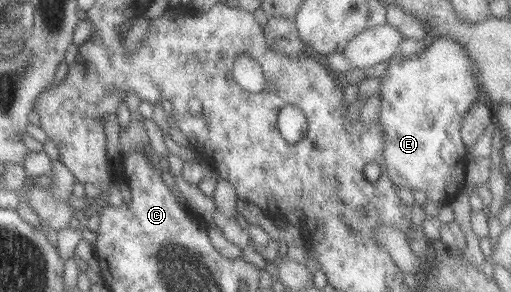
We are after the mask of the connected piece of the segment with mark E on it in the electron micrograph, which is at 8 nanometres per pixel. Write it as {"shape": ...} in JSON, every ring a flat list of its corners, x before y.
{"shape":[[447,37,430,38,426,49,422,50,418,55,414,57,402,57,400,54,395,53,392,57,387,59,386,71,379,77,379,84,377,89,377,98,380,105,378,109,378,126,382,130,382,140,384,140,384,147,382,147,382,162,384,162,384,170,386,170,386,176,390,179,390,182,394,187,400,190,405,189,414,191,422,191,426,200,430,200,436,204,436,206,445,206,454,200,454,197,459,192,459,189,464,186,464,172,467,149,462,144,460,138,460,122,462,121,462,115,466,114,466,111,472,107,472,104,476,101,481,101,481,95,479,89,477,89,477,79,475,78,473,67,465,48,460,43,456,43,453,39]]}

